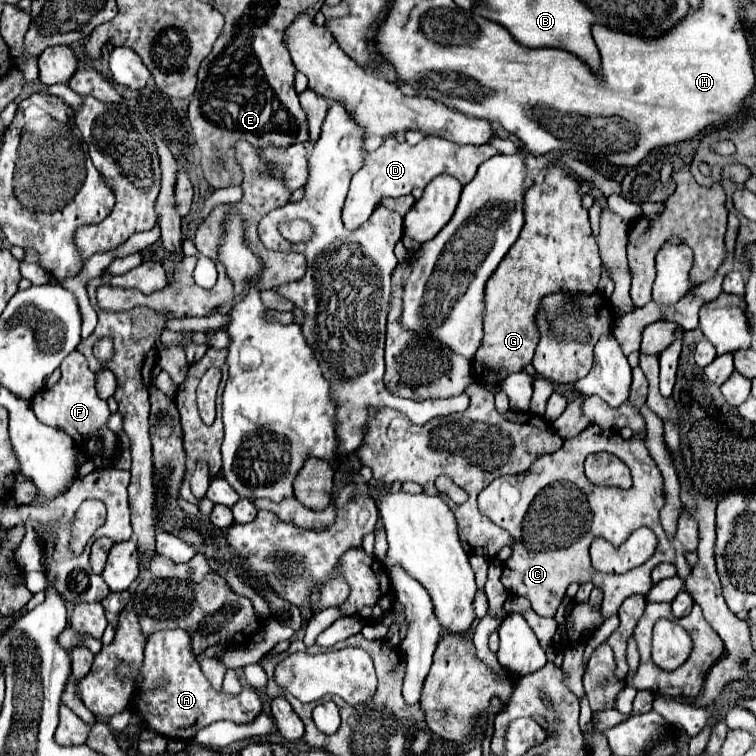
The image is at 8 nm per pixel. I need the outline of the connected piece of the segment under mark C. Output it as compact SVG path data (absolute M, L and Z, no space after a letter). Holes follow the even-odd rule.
M590 425L576 437L566 439L562 449L556 453L540 455L528 471L494 479L486 489L480 491L478 509L484 517L518 539L514 545L514 557L510 557L502 567L504 587L510 593L528 597L532 609L540 617L554 617L570 583L592 581L604 593L600 610L606 620L610 615L618 613L618 607L626 597L634 593L648 593L650 573L658 563L674 563L678 575L686 579L690 565L686 563L684 553L696 551L696 521L688 513L682 513L676 537L666 539L658 517L664 505L662 489L664 479L648 455L644 441L636 437L626 441L616 429L602 429L598 425ZM596 451L608 451L630 467L634 483L628 491L620 491L616 487L594 487L590 481L586 481L584 459ZM638 527L648 527L658 537L658 547L644 565L634 567L622 575L600 573L592 567L588 549L596 537L602 537L606 541L626 541Z

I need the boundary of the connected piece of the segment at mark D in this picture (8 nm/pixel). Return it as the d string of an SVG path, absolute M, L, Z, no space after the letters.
M434 135L424 137L414 147L408 143L398 143L394 137L388 137L376 151L368 151L364 155L364 165L360 167L360 171L354 173L352 183L350 183L350 193L344 203L342 221L348 229L356 229L364 221L368 221L368 217L372 215L374 207L380 203L382 197L388 197L388 195L402 197L402 195L412 193L412 189L416 189L416 187L424 189L434 177L438 177L442 173L448 173L448 175L456 177L462 185L466 185L472 181L478 167L498 153L500 151L494 149L492 145L460 147L448 139L440 139Z

